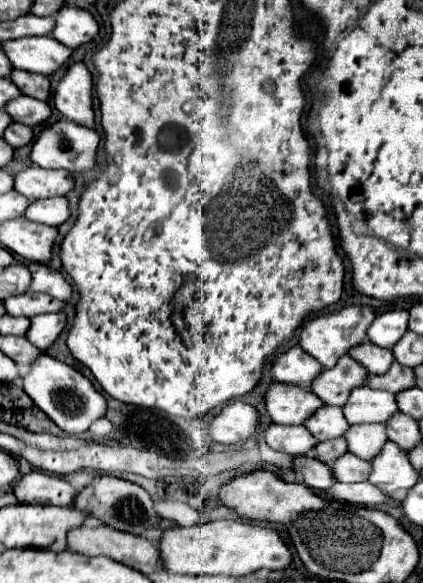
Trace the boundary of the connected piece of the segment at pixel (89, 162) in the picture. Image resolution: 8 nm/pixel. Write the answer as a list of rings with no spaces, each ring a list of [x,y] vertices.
[[[61,118],[57,122],[53,122],[51,126],[45,126],[37,134],[37,138],[31,144],[29,158],[33,164],[37,164],[41,168],[63,168],[69,172],[81,172],[81,170],[89,170],[95,166],[97,146],[99,146],[99,134],[95,130]]]

